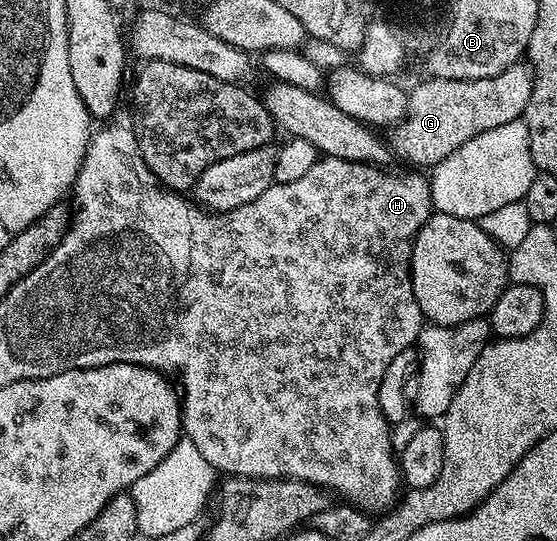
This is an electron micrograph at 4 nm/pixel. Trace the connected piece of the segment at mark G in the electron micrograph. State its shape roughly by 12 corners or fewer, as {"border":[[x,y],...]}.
{"border":[[522,62],[492,78],[434,76],[409,89],[388,132],[410,166],[438,164],[519,119]]}

